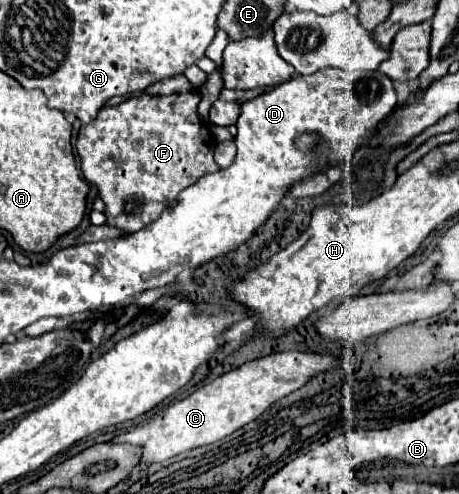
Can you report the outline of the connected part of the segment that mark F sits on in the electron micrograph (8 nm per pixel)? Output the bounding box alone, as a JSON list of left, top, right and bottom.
[77,91,219,233]

